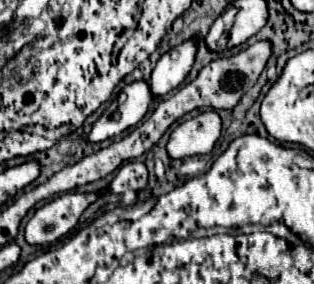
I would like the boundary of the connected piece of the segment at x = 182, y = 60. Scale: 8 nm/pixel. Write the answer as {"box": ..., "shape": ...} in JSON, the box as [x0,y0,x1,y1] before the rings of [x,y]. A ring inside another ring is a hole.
{"box":[150,38,198,96],"shape":[[[190,38],[182,44],[178,44],[176,48],[172,48],[170,52],[166,52],[150,78],[150,88],[154,92],[154,96],[166,96],[168,92],[172,92],[174,88],[178,88],[184,78],[188,76],[188,72],[192,70],[194,58],[196,58],[196,48],[198,48],[198,40]]]}

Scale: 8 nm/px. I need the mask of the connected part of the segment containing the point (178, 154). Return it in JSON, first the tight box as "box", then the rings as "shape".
{"box":[166,110,222,160],"shape":[[[214,110],[200,112],[198,116],[178,124],[172,130],[170,140],[166,144],[166,152],[174,160],[208,154],[218,142],[220,132],[222,132],[222,122],[218,112]]]}

